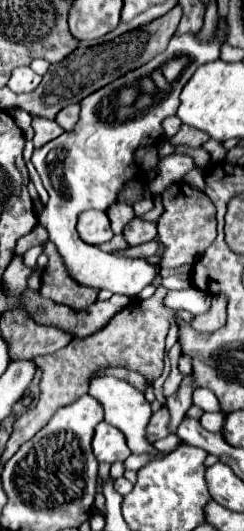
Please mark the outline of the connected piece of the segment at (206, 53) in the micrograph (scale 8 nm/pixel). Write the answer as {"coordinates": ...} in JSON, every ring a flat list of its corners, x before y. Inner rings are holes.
{"coordinates":[[183,34,169,42,167,50,157,54,151,62,137,70,131,70,123,78,107,84,105,88,93,92,89,98,81,100,81,120,71,132,63,132,61,138,47,142,33,152,33,166,37,168,45,190,49,192,47,206,39,212,39,224,49,232,49,240,57,246,67,274,85,288,113,288,117,294,137,296,145,286,149,286,157,276,157,266,147,260,117,258,91,244,79,240,75,230,77,216,83,210,103,208,107,210,115,200,125,182,142,176,136,163,134,152,139,146,155,144,163,136,161,122,173,116,179,108,179,94,195,70,211,60,219,58,219,38,213,36,211,42,201,44,195,34],[185,56,187,64,177,78,169,84,161,72,163,64]]}

